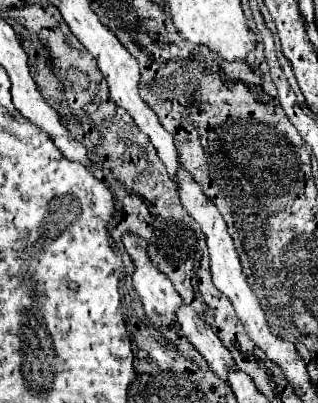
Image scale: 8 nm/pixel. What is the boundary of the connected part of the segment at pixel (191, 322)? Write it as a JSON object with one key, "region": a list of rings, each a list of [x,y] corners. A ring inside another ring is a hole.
{"region":[[[183,303],[177,309],[177,321],[181,325],[181,335],[185,335],[195,345],[195,349],[205,357],[209,369],[225,381],[227,365],[235,365],[235,363],[227,347],[217,337],[217,333],[207,325],[205,317],[197,313],[191,305]]]}

